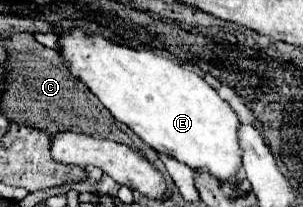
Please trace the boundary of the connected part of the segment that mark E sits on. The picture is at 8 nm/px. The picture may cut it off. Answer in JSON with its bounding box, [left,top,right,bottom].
[60,29,242,183]

